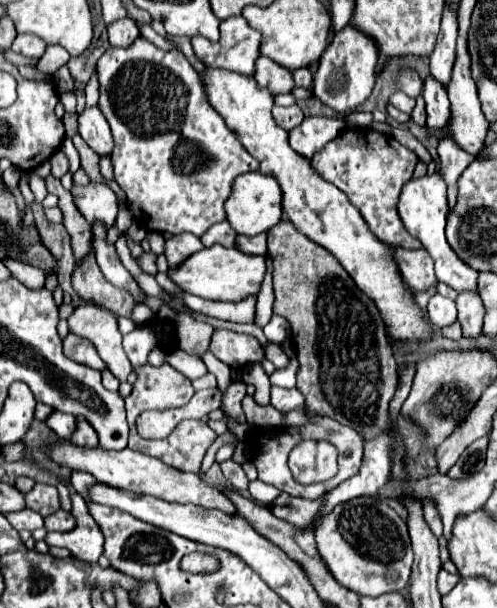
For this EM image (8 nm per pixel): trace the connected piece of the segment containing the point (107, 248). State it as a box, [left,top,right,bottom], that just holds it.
[91,221,145,301]

